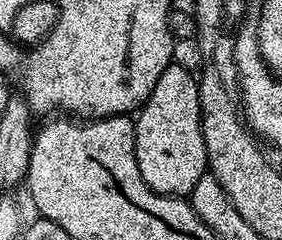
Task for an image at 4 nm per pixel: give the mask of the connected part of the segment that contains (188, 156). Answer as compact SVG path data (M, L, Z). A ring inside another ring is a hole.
M170 64L135 118L135 156L139 172L156 194L187 196L207 173L209 161L201 131L198 79L185 66Z

